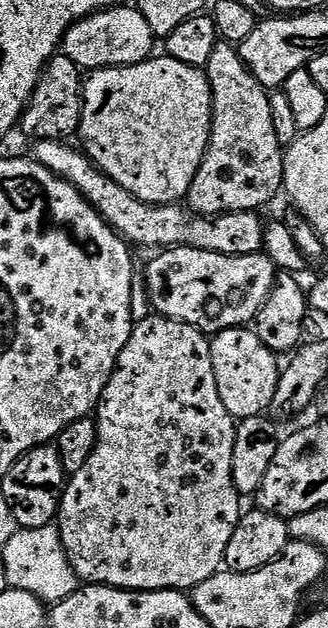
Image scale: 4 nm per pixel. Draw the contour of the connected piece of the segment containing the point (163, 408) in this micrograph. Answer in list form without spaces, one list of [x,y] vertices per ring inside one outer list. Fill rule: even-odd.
[[[150,313],[147,319],[139,318],[135,322],[134,332],[128,337],[128,345],[124,345],[118,364],[114,366],[112,377],[102,394],[102,401],[96,408],[96,422],[96,449],[88,465],[73,472],[72,478],[67,482],[56,520],[66,555],[79,580],[100,587],[119,587],[125,591],[189,592],[223,570],[228,541],[232,541],[232,535],[238,528],[238,520],[244,514],[244,499],[234,484],[232,467],[238,429],[234,416],[228,413],[228,409],[224,409],[224,401],[220,401],[220,389],[216,385],[216,373],[212,369],[210,339],[192,325],[177,323],[157,313]]]

